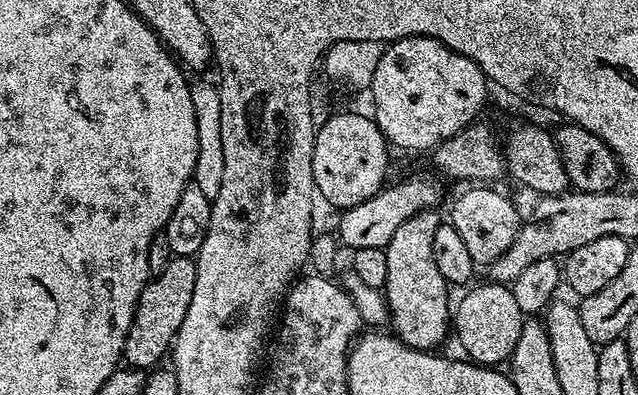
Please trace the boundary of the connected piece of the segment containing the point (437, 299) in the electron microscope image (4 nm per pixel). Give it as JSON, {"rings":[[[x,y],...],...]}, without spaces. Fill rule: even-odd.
{"rings":[[[435,209],[418,212],[410,216],[410,220],[406,220],[406,224],[398,228],[398,232],[394,232],[390,244],[386,247],[386,284],[383,288],[391,318],[391,333],[404,345],[429,352],[443,347],[445,338],[450,333],[450,304],[448,308],[450,283],[444,279],[442,272],[438,272],[438,264],[434,264],[434,232],[438,232],[442,221],[441,215],[438,216],[436,213]]]}

